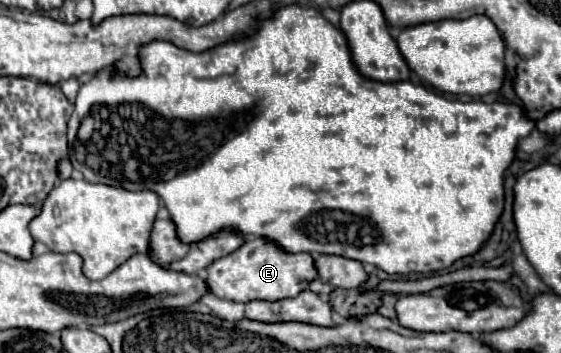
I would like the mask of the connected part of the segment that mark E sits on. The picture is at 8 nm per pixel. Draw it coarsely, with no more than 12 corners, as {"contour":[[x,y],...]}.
{"contour":[[251,235],[207,267],[231,301],[295,297],[317,279],[309,253]]}

